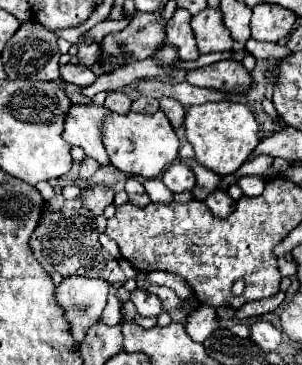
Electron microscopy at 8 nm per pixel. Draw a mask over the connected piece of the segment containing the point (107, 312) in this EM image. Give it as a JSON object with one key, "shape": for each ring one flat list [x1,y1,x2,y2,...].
{"shape":[[109,294,107,304,101,315,101,321,109,326,118,324,122,319,120,308,119,299,115,295]]}

